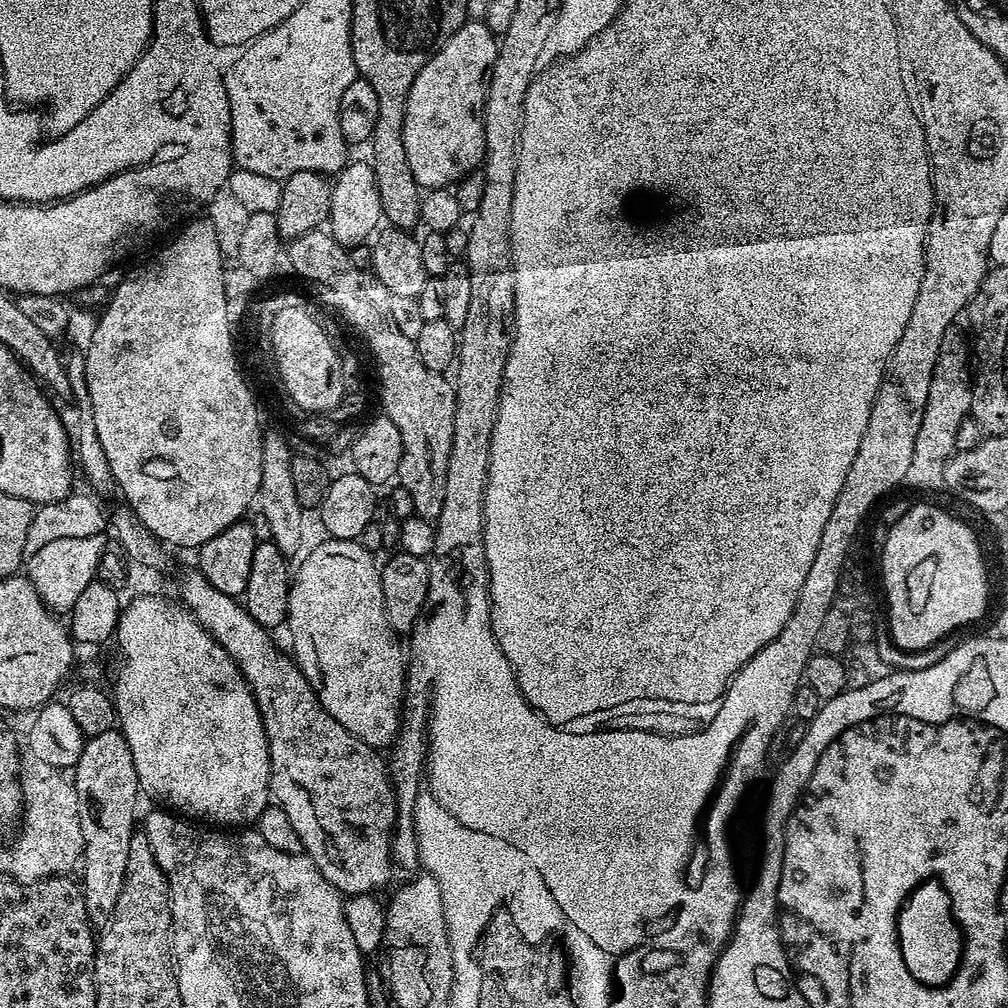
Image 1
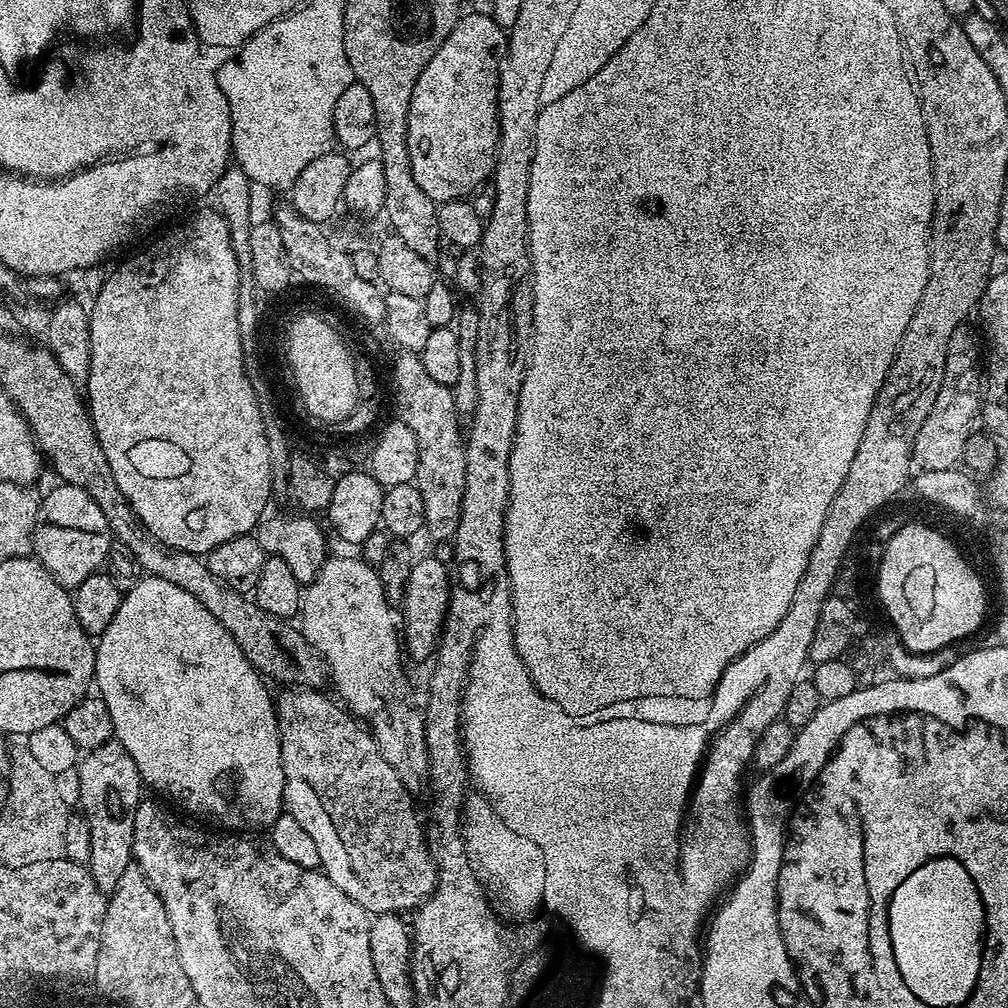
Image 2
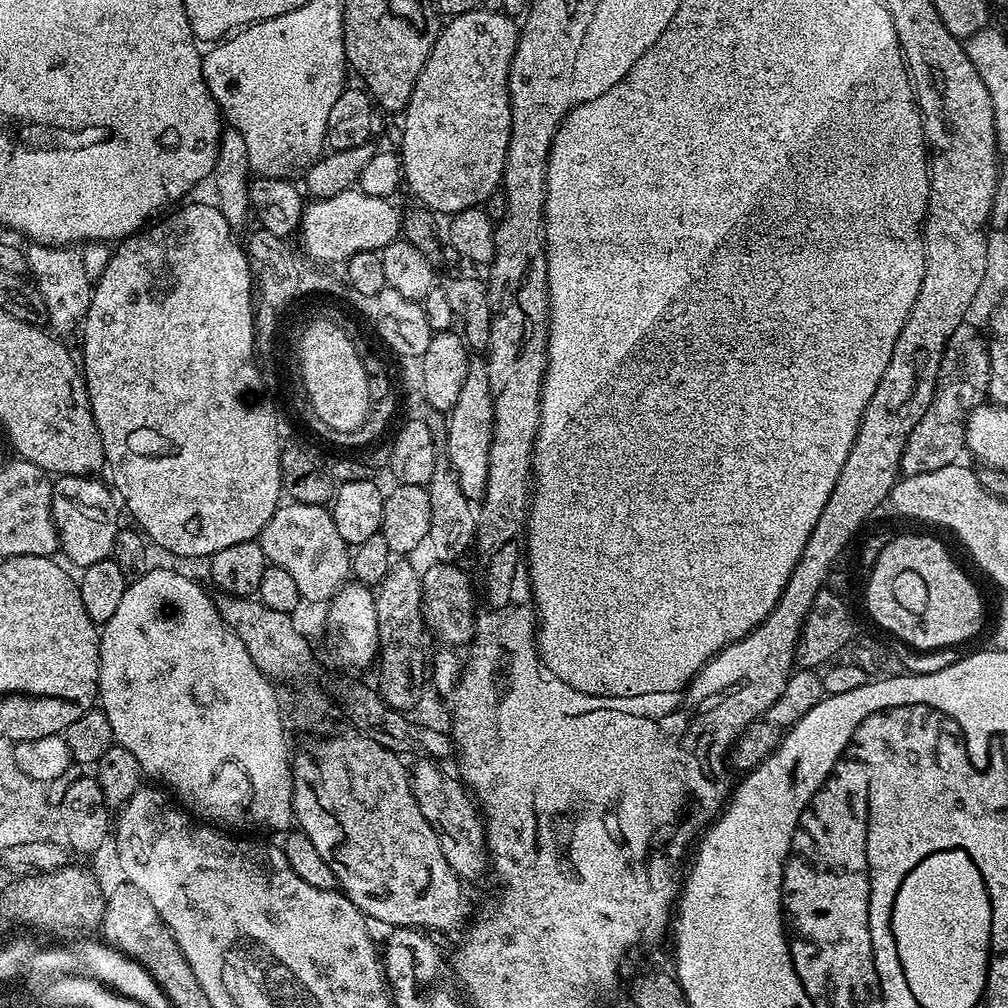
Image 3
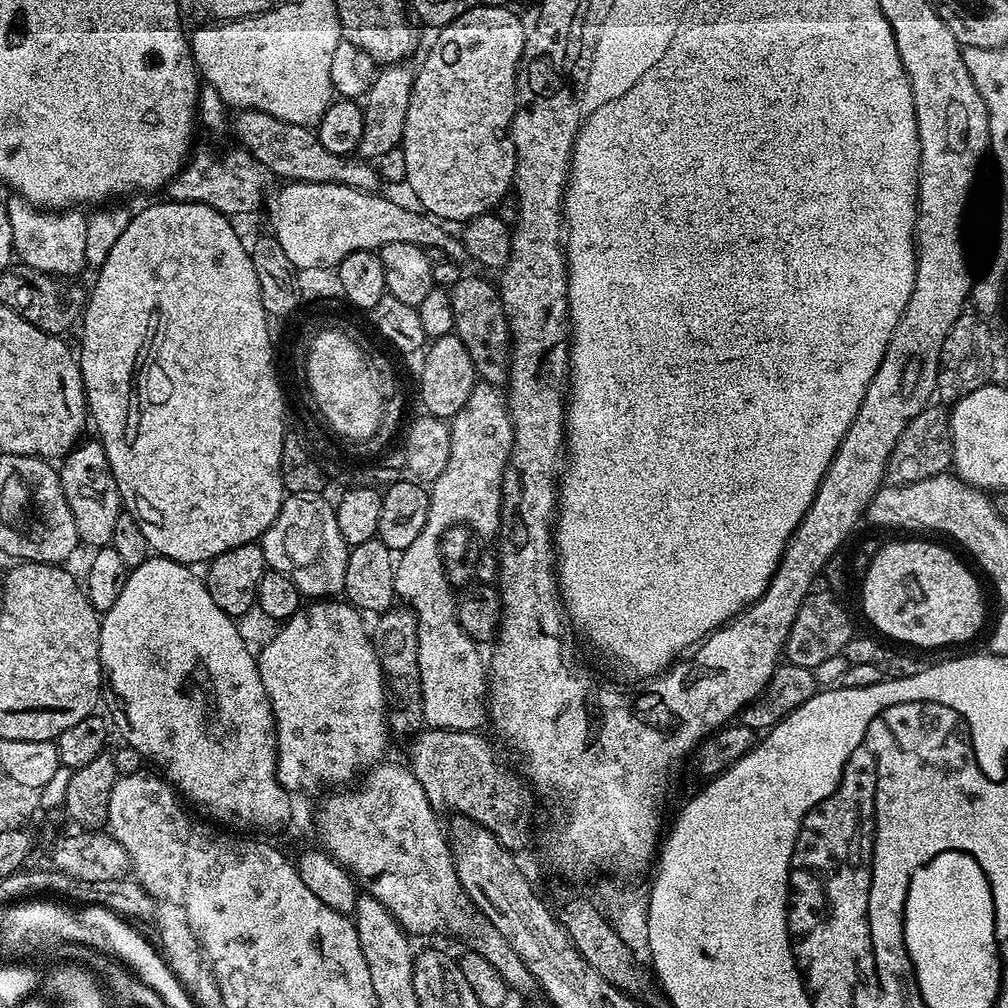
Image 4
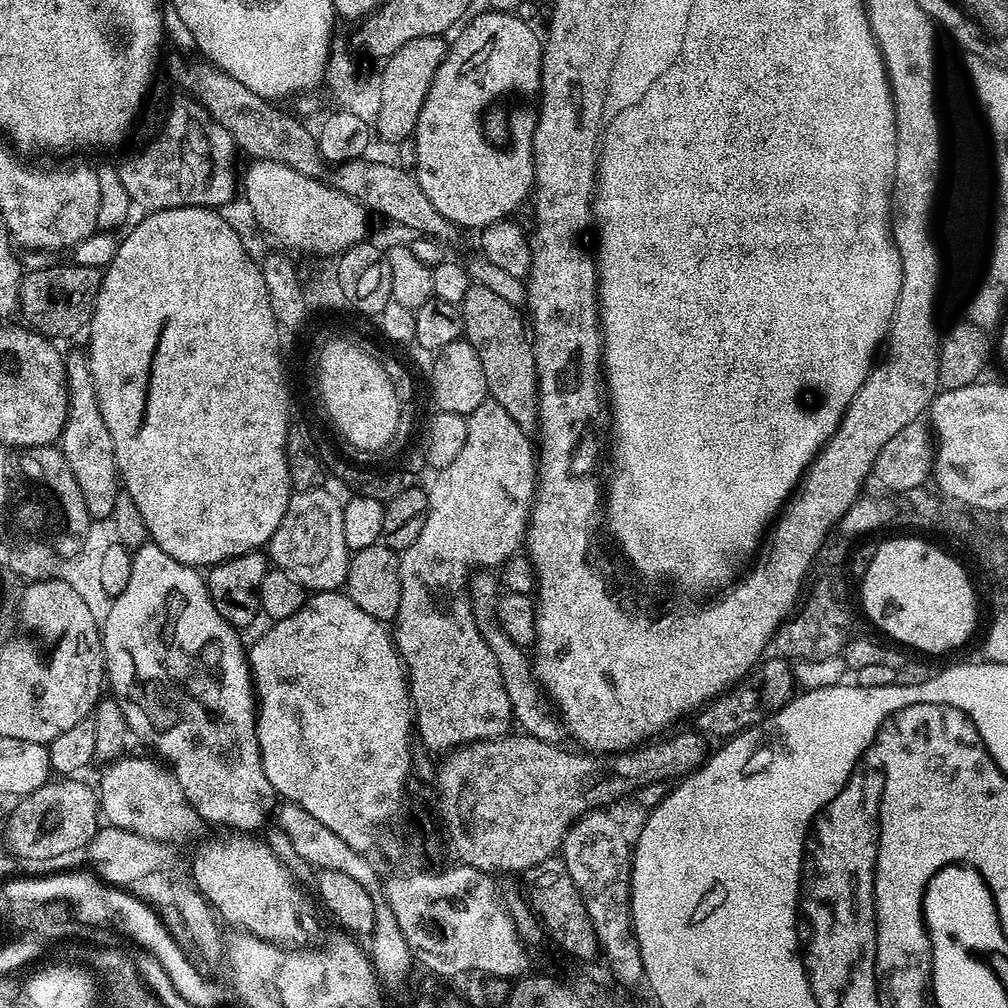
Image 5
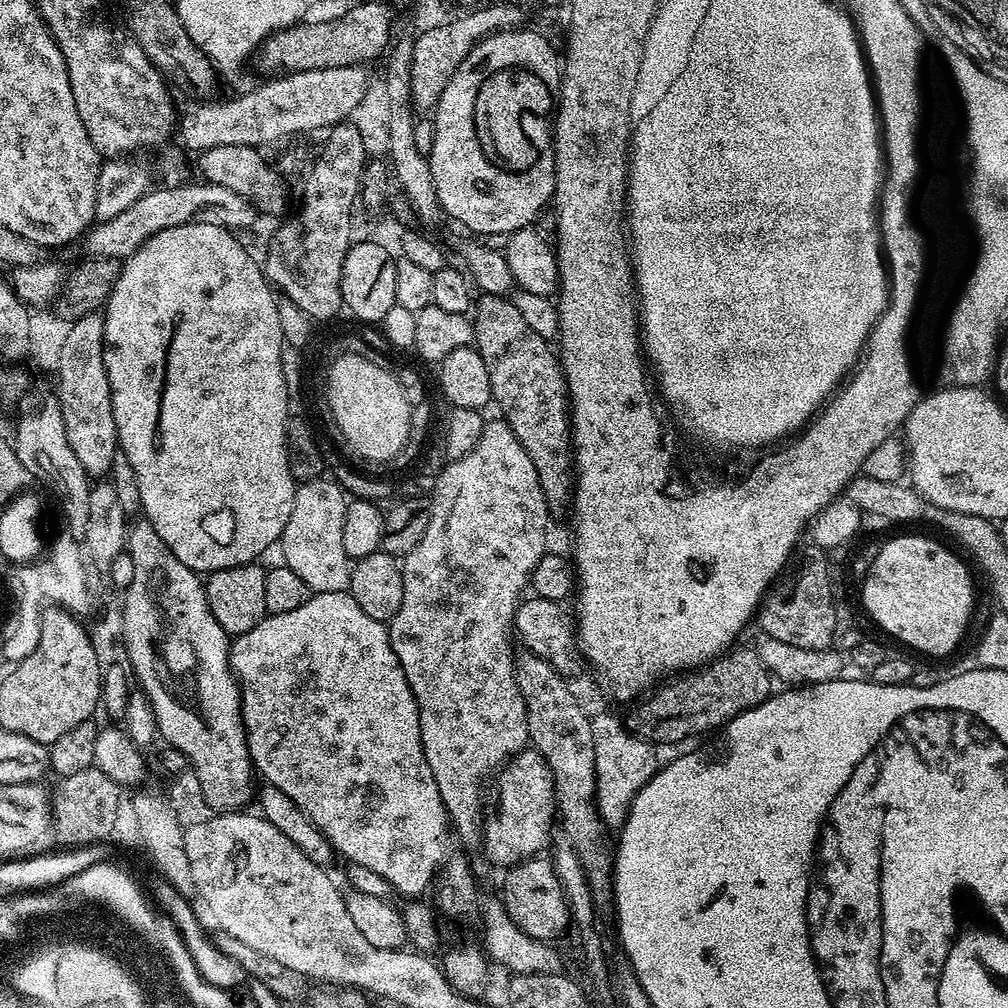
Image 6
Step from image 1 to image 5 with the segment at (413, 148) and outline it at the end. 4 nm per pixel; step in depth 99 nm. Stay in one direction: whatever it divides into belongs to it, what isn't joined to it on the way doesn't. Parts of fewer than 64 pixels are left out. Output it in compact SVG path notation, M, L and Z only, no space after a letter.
M484 10L481 16L474 16L459 29L460 37L454 42L451 41L444 60L438 66L433 84L426 94L425 104L421 106L421 113L418 114L414 133L416 181L422 186L426 198L434 202L434 210L438 210L438 214L442 214L461 230L483 230L489 224L507 220L516 214L512 212L519 210L520 203L527 196L529 199L533 195L536 159L532 149L532 135L536 129L536 116L527 116L524 112L498 113L496 120L504 124L505 132L497 138L495 144L484 129L484 115L499 96L504 96L515 88L539 85L540 67L544 57L541 37L536 37L535 30L526 21L519 20L519 15Z

